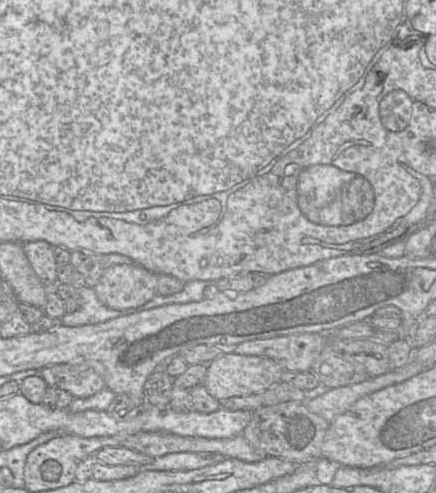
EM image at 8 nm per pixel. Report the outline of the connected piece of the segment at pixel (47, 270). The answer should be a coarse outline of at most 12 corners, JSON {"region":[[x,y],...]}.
{"region":[[44,240],[22,247],[41,282],[58,283],[54,245]]}

